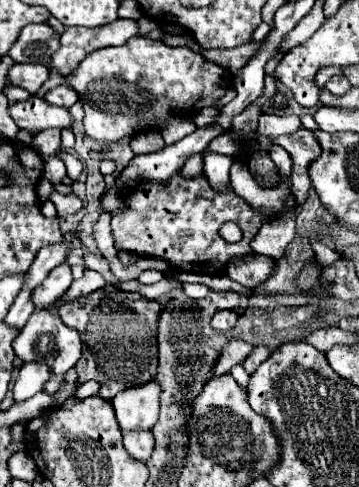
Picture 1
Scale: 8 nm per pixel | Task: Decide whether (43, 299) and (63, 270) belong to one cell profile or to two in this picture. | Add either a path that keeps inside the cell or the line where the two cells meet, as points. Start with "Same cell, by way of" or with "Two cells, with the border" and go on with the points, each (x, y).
Same cell, by way of (59, 284)

